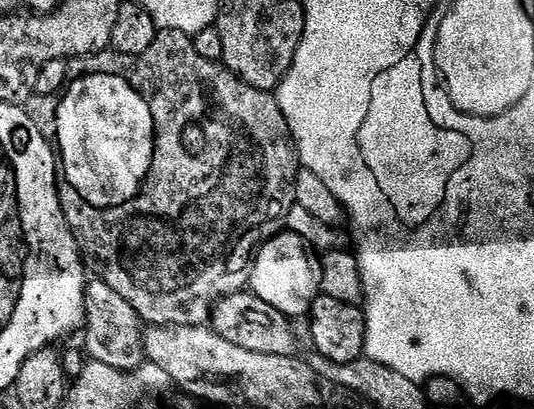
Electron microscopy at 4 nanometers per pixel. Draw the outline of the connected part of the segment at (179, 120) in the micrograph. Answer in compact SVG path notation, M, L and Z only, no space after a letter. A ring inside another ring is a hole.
M161 29L152 38L157 42L157 51L165 51L165 55L173 55L173 51L177 51L177 67L193 67L193 71L189 71L189 75L193 75L193 83L169 83L169 91L165 91L165 95L161 95L161 99L157 99L157 123L159 123L161 129L165 129L167 123L173 125L175 127L175 141L171 141L169 145L161 145L165 149L153 149L149 153L148 167L141 176L142 183L139 187L136 187L134 196L126 203L85 205L85 203L81 203L79 197L73 197L69 193L69 187L65 187L65 199L61 203L61 208L63 209L63 217L69 226L69 231L75 237L77 247L81 251L82 263L92 274L93 271L97 274L95 276L100 282L106 283L111 289L115 289L116 293L119 293L119 296L123 297L124 301L135 309L135 313L141 318L142 324L199 326L210 322L214 303L220 303L222 299L229 298L230 295L235 294L237 291L246 290L249 282L249 268L257 248L266 239L282 234L284 227L281 226L284 225L285 218L292 211L295 211L297 202L295 197L295 177L299 170L299 156L291 129L283 117L281 107L276 98L270 92L260 91L251 85L247 85L235 73L231 73L229 68L222 62L212 63L203 57L199 57L199 53L195 53L193 40L187 33ZM194 125L199 125L201 132L205 135L205 145L196 153L185 148L185 130ZM236 163L241 163L238 165L237 171L229 171Z

